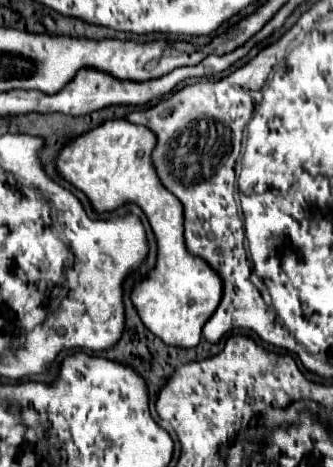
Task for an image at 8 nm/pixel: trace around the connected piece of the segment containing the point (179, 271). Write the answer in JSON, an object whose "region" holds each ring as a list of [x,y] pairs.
{"region":[[[125,118],[109,120],[69,142],[57,156],[57,170],[65,180],[87,194],[97,212],[115,210],[125,202],[141,206],[157,236],[159,258],[149,278],[135,286],[131,300],[143,324],[165,344],[193,348],[201,340],[205,322],[221,302],[223,282],[203,258],[187,252],[183,238],[183,204],[161,184],[157,170],[153,168],[151,152],[155,144],[157,136],[149,128]]]}

